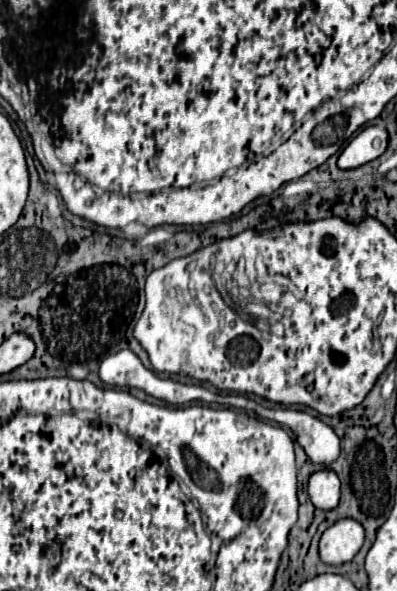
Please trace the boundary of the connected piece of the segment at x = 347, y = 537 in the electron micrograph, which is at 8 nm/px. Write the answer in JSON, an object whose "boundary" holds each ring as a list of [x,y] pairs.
{"boundary":[[[344,518],[332,524],[320,538],[320,558],[324,564],[340,566],[350,562],[364,544],[364,528],[352,520]]]}

